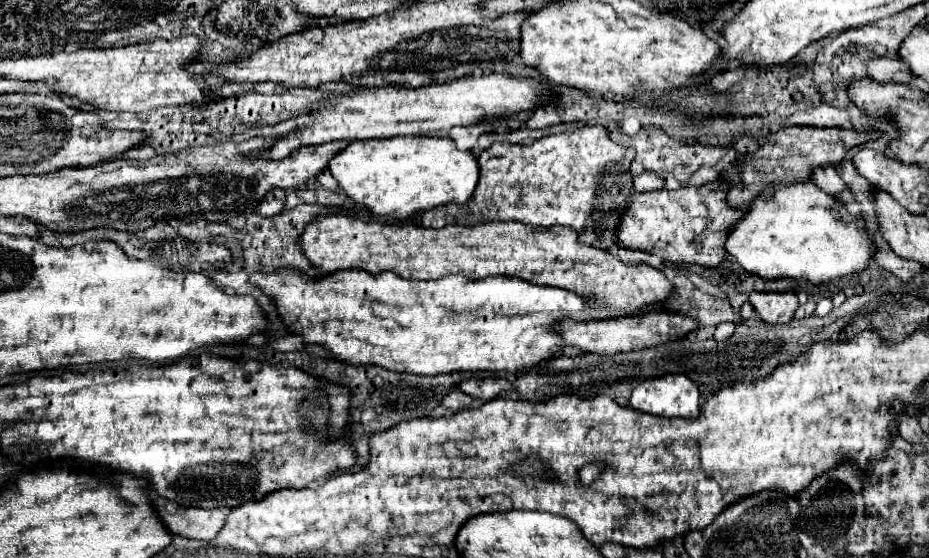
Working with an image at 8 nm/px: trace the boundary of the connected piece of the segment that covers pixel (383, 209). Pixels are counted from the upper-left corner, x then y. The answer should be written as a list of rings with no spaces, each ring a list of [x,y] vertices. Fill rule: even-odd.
[[[393,137],[383,141],[351,141],[349,147],[339,151],[327,167],[347,197],[383,219],[407,219],[411,213],[423,213],[447,203],[463,205],[473,195],[479,179],[479,165],[475,155],[471,151],[459,151],[453,139],[447,137]]]

